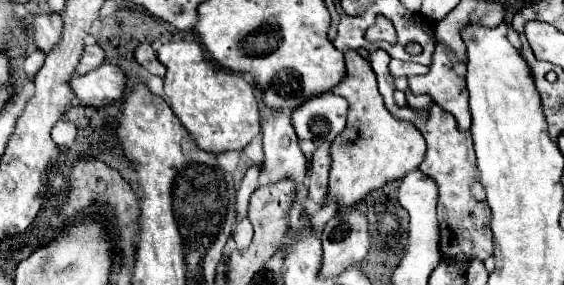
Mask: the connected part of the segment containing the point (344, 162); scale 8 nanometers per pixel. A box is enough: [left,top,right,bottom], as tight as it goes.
[328,51,426,207]

